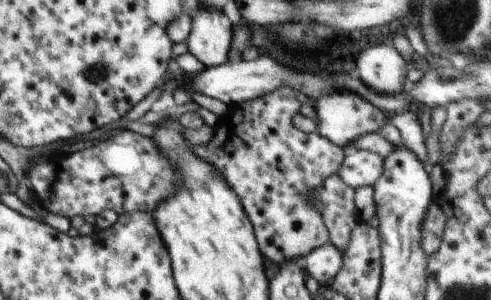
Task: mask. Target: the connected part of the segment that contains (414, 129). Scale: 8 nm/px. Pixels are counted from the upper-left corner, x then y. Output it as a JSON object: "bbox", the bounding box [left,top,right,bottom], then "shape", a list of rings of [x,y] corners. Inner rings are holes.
{"bbox":[389,108,432,172],"shape":[[[407,108],[403,113],[389,119],[389,122],[393,123],[400,130],[406,142],[410,146],[413,146],[410,148],[410,151],[419,162],[424,164],[426,170],[429,172],[432,166],[427,163],[427,148],[424,143],[423,128],[417,114],[409,111]]]}

